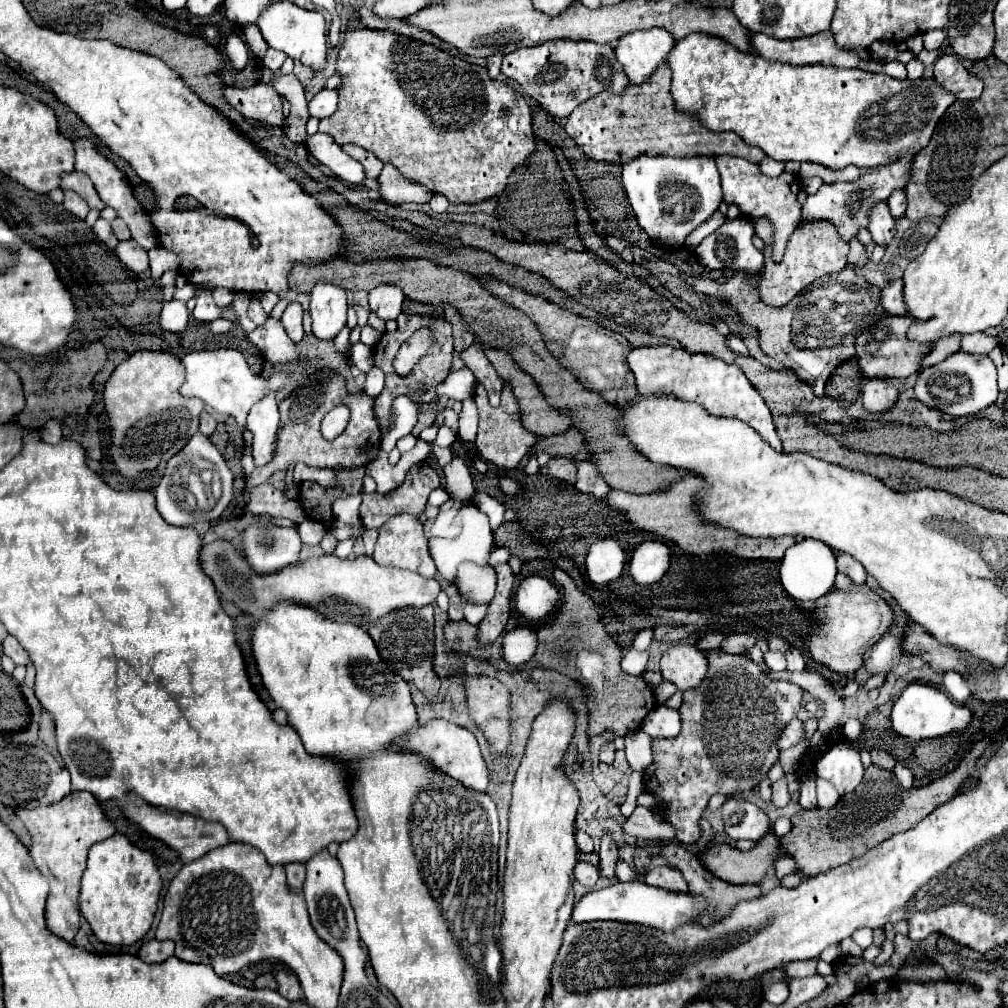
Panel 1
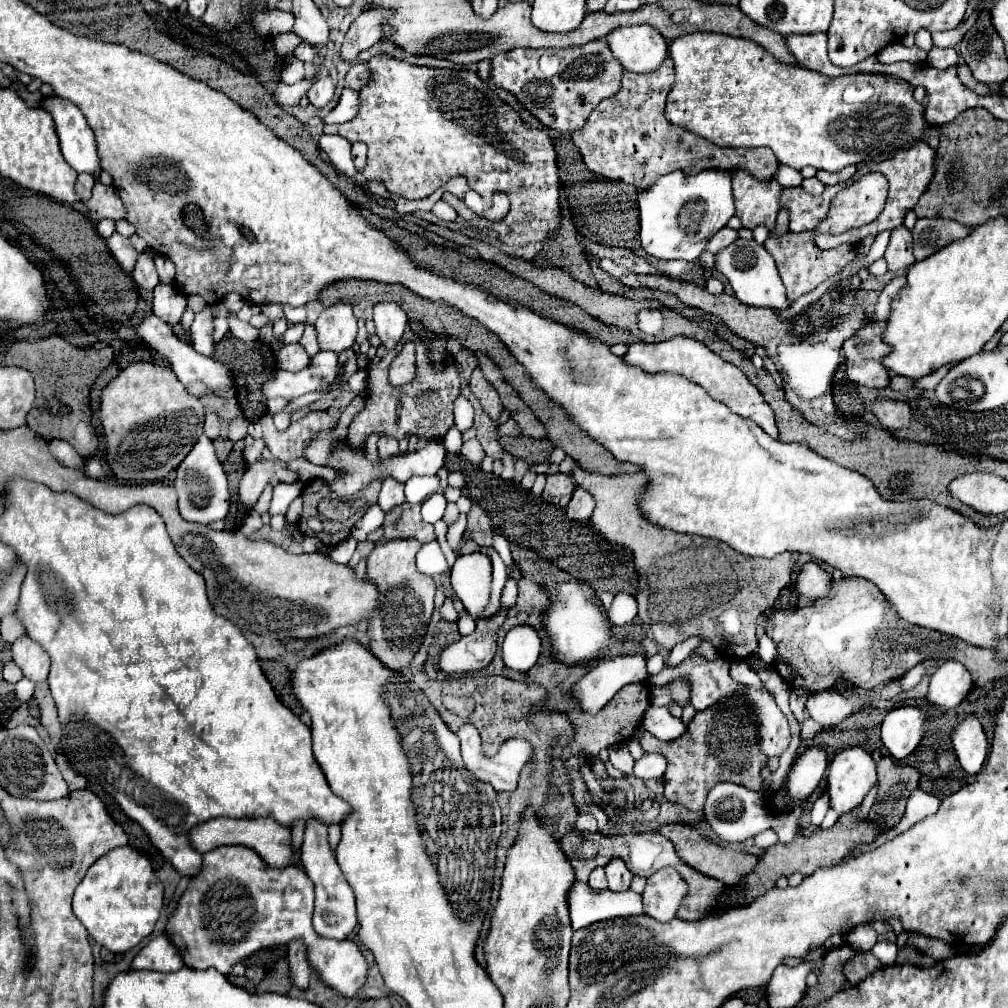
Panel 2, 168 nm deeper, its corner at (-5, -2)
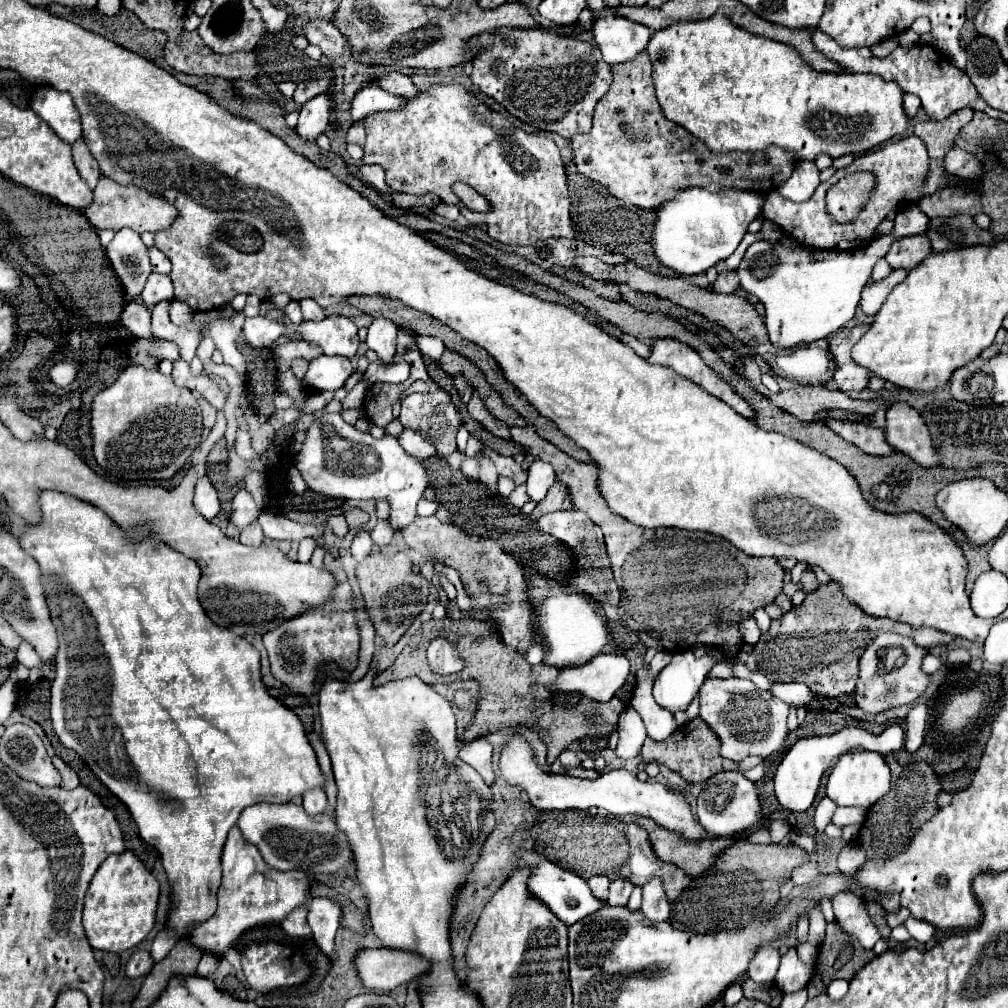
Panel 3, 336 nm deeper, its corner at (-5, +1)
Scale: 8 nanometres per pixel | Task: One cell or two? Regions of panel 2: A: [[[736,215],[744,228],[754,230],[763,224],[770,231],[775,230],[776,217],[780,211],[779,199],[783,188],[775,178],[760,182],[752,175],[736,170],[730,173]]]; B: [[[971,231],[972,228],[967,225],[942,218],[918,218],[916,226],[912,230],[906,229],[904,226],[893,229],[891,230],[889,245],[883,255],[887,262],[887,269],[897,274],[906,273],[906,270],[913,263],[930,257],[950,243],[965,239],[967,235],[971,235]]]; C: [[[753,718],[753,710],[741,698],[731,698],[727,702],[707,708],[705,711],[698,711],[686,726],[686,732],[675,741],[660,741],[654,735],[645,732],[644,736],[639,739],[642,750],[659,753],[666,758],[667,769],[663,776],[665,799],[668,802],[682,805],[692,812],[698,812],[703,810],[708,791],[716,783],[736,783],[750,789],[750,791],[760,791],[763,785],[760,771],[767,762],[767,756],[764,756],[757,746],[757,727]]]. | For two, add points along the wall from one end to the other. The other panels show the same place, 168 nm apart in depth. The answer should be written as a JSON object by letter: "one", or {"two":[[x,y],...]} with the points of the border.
{"A":"one","B":{"two":[[911,230],[912,252],[917,260]]},"C":"one"}

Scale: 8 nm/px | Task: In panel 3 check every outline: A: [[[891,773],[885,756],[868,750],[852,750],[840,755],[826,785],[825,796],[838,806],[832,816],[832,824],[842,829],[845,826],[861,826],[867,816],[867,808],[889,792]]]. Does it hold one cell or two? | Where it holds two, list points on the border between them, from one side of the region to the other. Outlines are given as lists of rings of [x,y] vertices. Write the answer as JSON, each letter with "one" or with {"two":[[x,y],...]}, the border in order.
{"A":{"two":[[838,807],[860,806],[866,809]]}}

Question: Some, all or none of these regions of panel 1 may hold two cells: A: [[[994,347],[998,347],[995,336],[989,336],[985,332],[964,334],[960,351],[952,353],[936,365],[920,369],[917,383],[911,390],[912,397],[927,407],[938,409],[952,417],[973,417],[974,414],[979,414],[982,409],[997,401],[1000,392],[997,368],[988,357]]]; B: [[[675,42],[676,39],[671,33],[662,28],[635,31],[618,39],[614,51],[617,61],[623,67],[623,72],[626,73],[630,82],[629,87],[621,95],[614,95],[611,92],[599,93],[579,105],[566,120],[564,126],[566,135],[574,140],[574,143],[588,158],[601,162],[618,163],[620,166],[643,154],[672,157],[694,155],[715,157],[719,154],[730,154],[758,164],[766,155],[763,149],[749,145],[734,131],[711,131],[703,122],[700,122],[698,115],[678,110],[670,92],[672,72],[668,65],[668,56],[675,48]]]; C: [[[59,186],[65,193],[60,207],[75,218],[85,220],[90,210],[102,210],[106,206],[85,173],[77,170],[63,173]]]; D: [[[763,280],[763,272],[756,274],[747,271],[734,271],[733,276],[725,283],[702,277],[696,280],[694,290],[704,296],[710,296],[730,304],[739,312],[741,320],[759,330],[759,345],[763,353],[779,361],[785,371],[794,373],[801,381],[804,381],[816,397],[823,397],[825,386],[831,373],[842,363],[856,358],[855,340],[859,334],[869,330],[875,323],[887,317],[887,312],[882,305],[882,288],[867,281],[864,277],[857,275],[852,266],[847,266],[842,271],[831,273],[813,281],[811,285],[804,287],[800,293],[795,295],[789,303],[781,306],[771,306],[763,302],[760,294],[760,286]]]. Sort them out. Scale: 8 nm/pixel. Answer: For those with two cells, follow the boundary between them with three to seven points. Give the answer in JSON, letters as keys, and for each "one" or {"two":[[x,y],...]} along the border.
{"A":{"two":[[960,351],[974,353],[987,354]]},"B":{"two":[[667,64],[662,64],[649,80],[641,84],[630,84]]},"C":{"two":[[64,190],[72,190],[90,209]]},"D":"one"}

